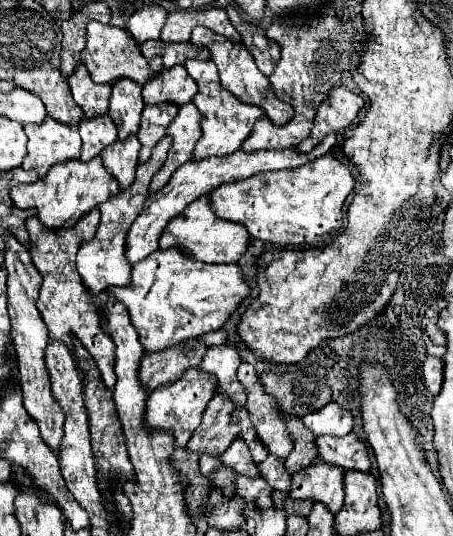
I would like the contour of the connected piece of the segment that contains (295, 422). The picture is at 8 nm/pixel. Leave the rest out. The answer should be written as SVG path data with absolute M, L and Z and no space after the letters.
M288 417L286 429L294 441L294 449L284 461L284 469L288 469L288 475L294 475L296 471L308 467L316 459L316 445L314 435L308 433L308 429L302 425L300 417Z

